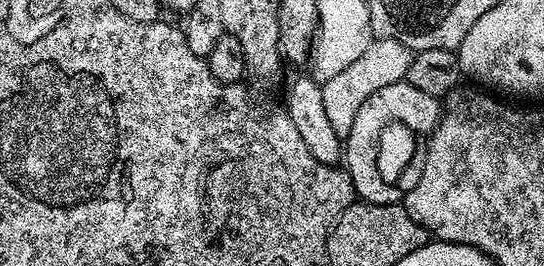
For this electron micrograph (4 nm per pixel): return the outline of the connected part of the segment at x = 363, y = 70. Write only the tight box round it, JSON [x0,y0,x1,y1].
[321,38,414,137]

